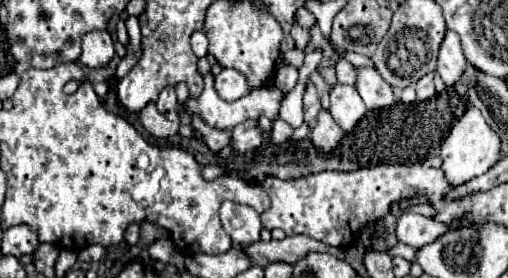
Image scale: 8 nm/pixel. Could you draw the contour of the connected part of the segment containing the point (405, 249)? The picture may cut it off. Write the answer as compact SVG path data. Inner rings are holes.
M395 244L395 248L389 248L387 250L391 256L403 256L403 258L407 258L407 260L411 260L413 262L413 258L415 258L415 250L411 248L411 246L405 246L405 244Z

